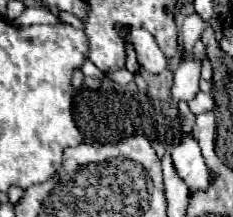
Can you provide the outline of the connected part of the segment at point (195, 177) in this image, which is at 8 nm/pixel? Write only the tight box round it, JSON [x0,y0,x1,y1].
[171,102,209,192]

